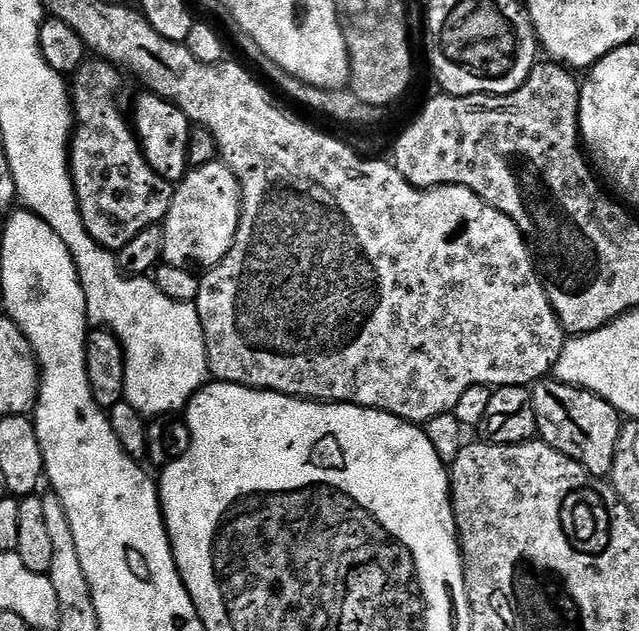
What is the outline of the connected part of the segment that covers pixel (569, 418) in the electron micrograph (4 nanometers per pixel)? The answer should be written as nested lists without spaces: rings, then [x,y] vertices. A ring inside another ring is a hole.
[[[554,379],[538,382],[531,389],[531,398],[542,441],[585,467],[594,477],[610,478],[621,428],[621,415],[617,410],[596,393]]]

